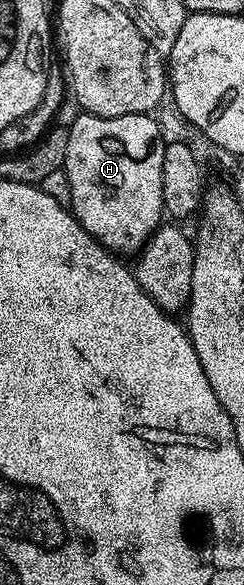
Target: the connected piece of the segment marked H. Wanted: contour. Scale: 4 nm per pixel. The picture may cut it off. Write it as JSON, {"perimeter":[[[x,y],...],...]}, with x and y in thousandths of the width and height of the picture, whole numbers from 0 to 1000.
{"perimeter":[[[324,193],[295,210],[283,210],[275,232],[283,234],[283,262],[275,263],[270,294],[283,303],[283,316],[299,323],[299,338],[291,338],[287,359],[299,362],[307,374],[344,391],[389,407],[418,422],[434,422],[459,432],[484,432],[492,438],[520,439],[520,434],[566,432],[598,421],[607,409],[631,400],[635,393],[664,383],[672,369],[668,333],[672,333],[672,255],[680,251],[680,236],[668,238],[660,221],[648,210],[615,195],[545,195],[500,197],[496,200],[414,200],[410,197],[365,197]]]}

